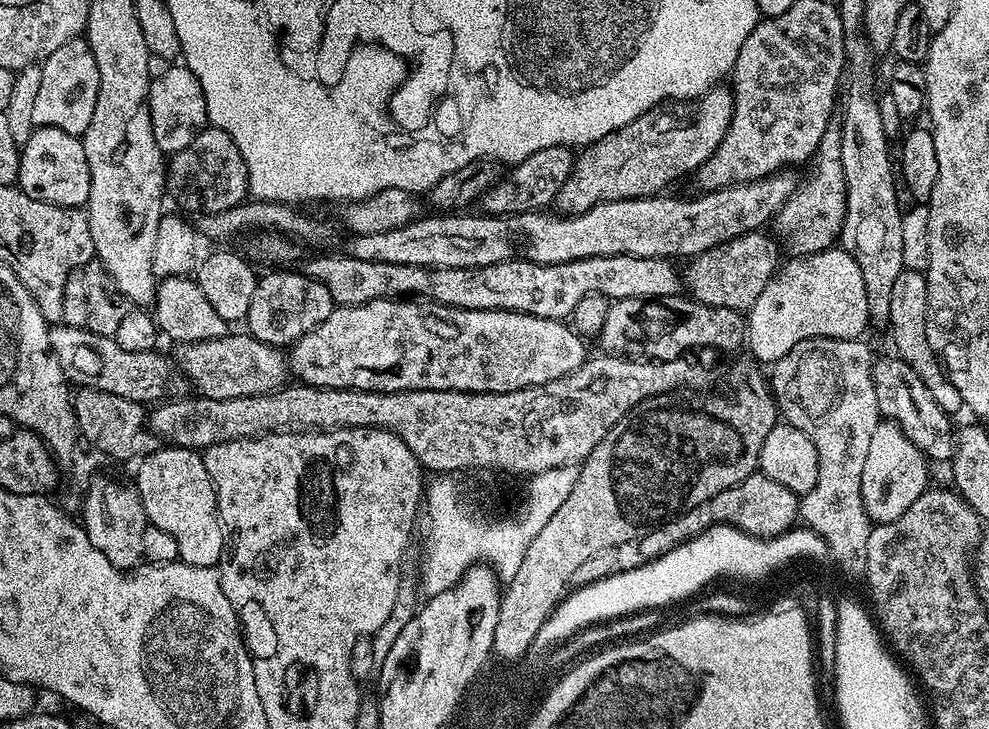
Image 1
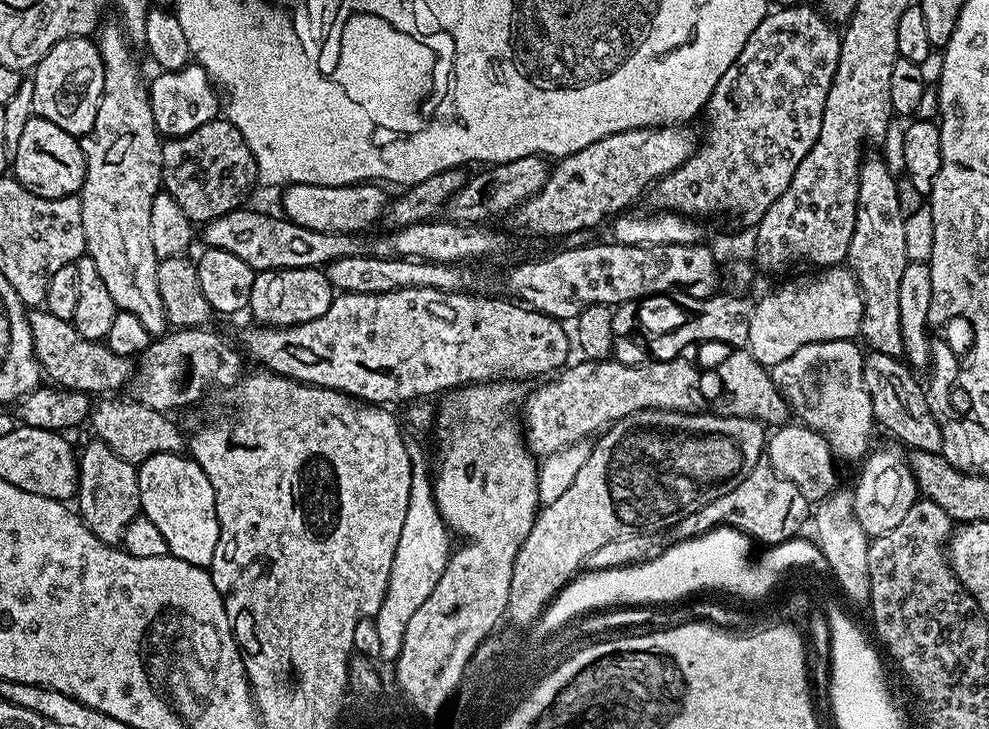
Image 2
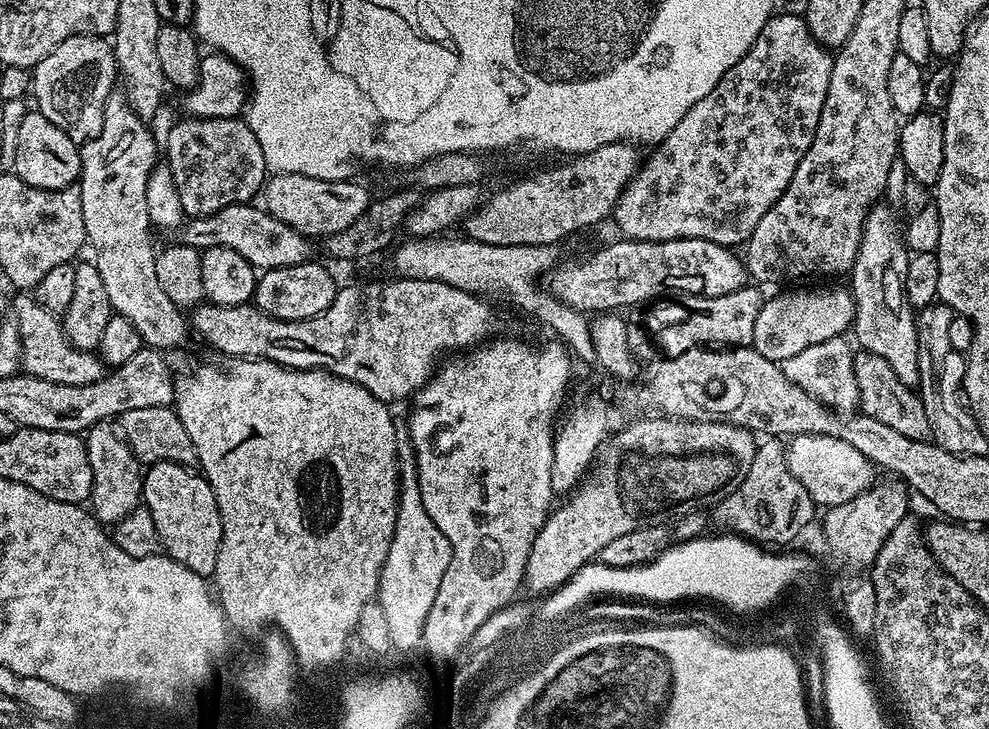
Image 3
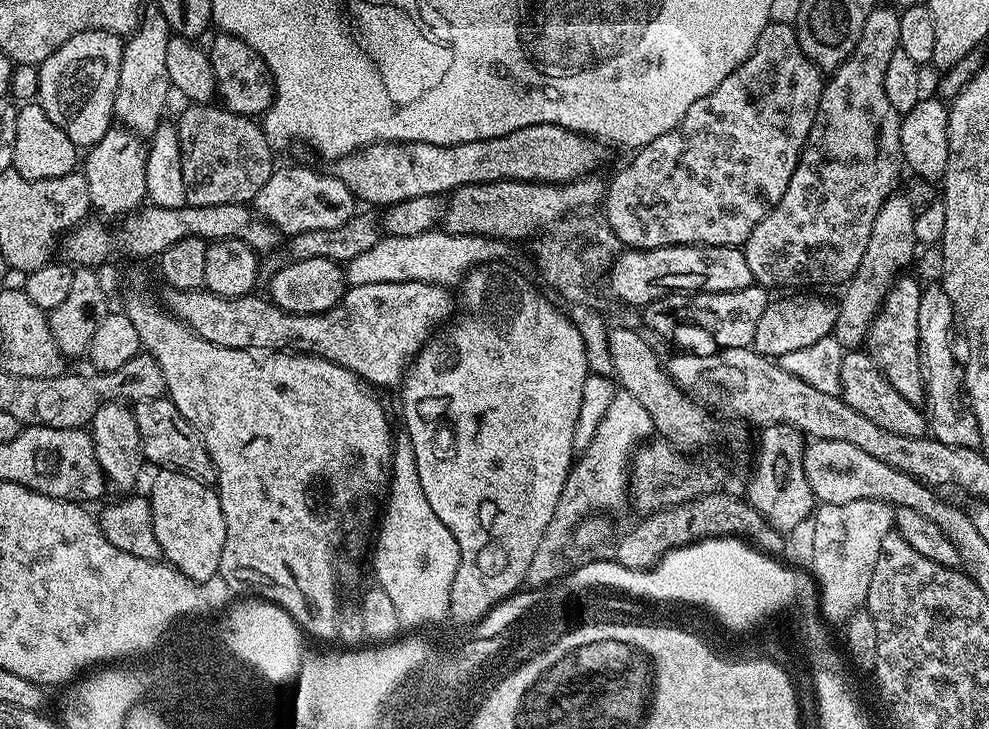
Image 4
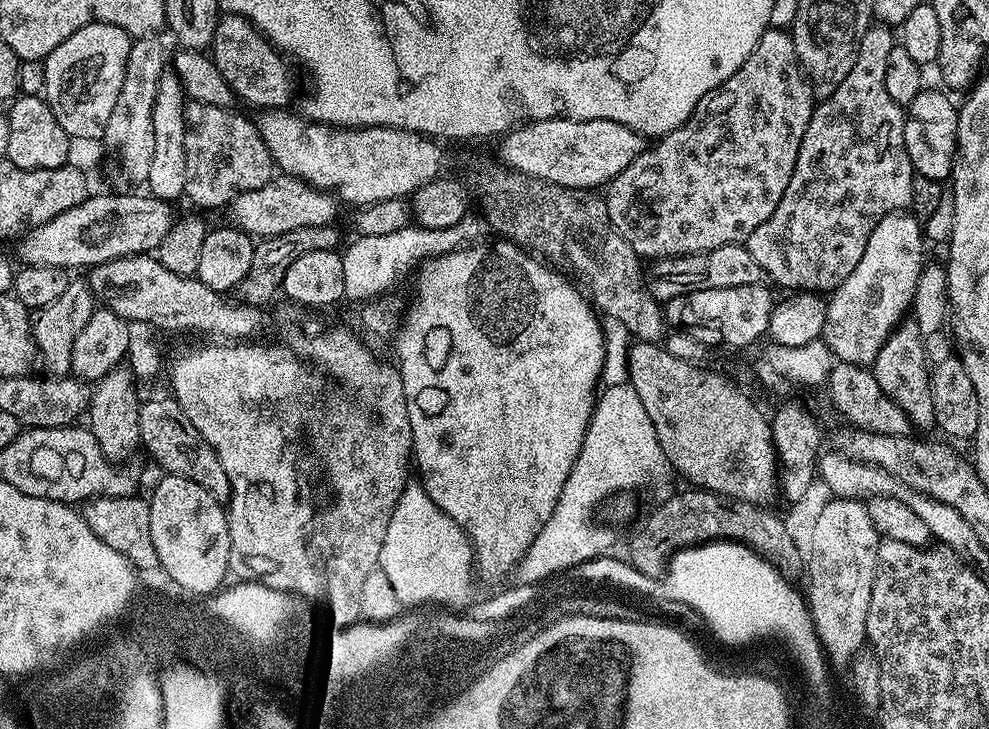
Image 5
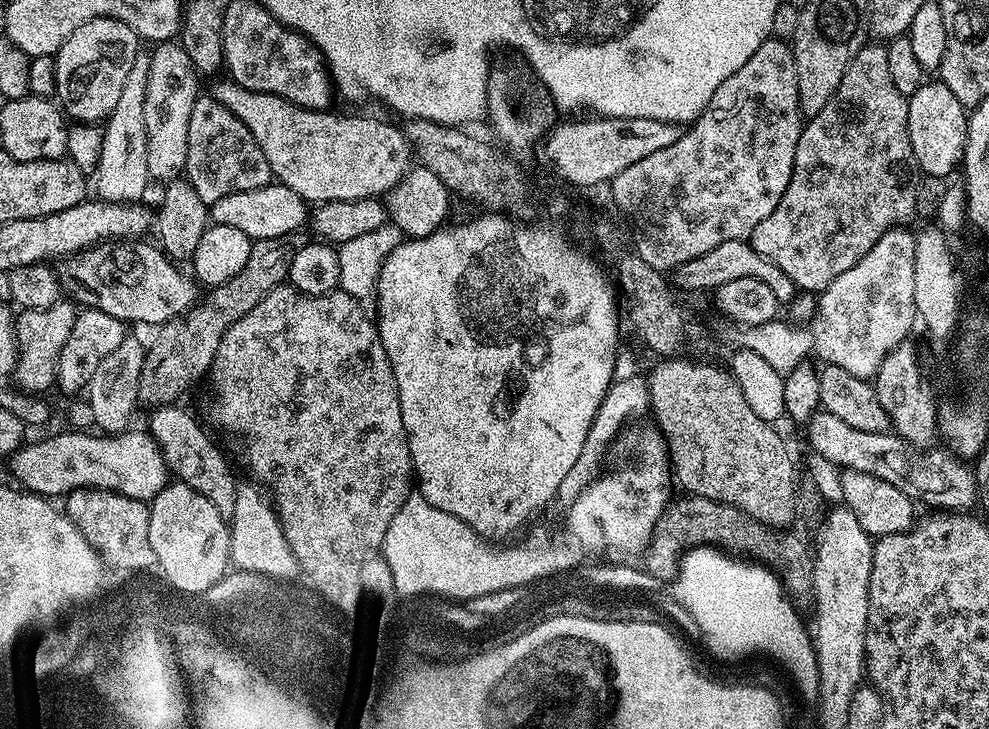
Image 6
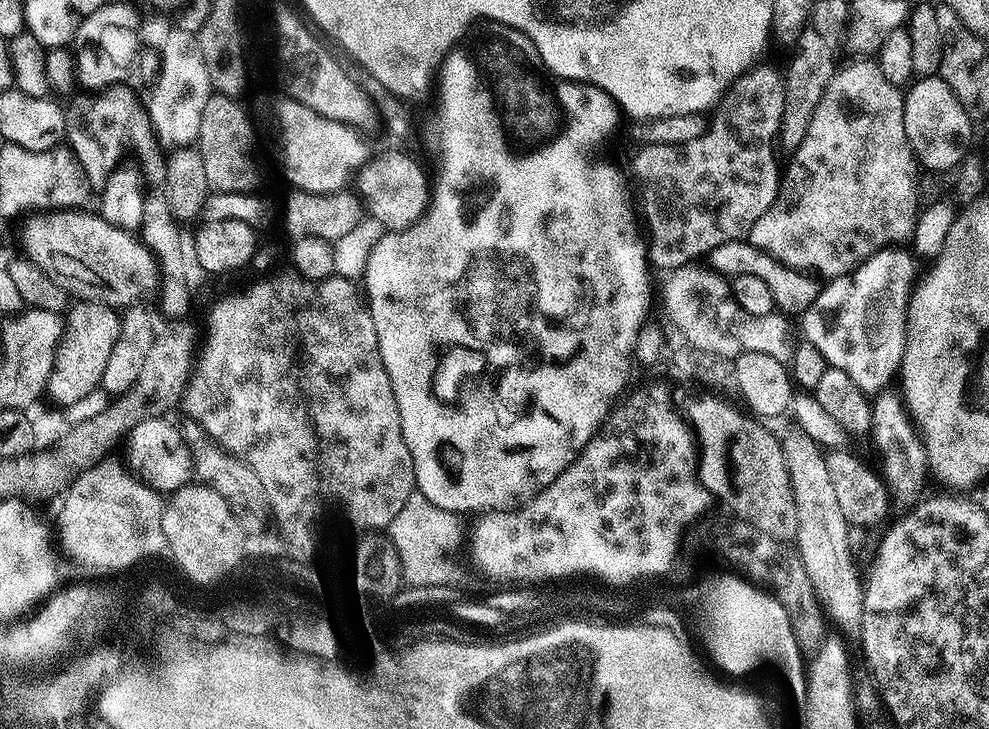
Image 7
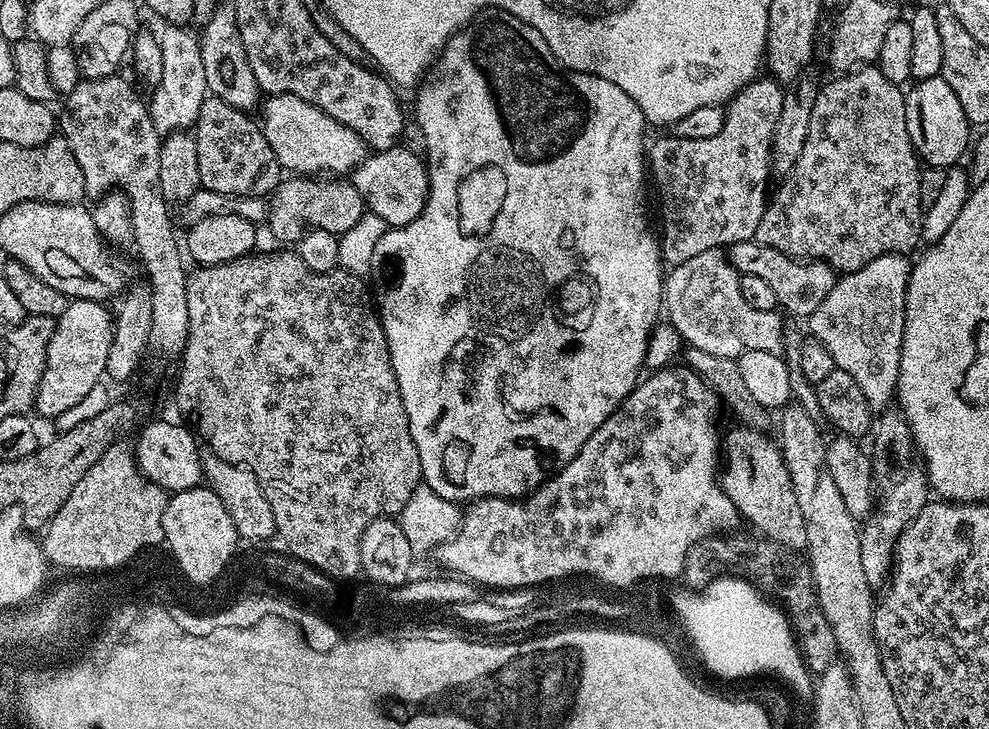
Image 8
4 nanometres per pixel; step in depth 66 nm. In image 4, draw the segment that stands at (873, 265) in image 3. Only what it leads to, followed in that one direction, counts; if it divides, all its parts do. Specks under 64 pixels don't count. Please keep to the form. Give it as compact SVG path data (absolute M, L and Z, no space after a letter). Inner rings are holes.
M904 274L888 289L888 295L879 312L868 328L866 351L872 357L878 370L906 398L906 402L917 406L926 400L926 381L920 365L920 335L918 334L918 306L920 305L921 285L915 275Z

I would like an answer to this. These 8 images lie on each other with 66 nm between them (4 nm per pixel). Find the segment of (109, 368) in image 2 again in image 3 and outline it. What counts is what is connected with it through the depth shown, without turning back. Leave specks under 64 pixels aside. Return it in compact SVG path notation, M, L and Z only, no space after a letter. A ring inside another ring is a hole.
M20 294L15 297L14 311L16 324L20 327L20 347L22 349L22 368L29 376L37 376L46 382L62 382L66 386L90 386L106 375L106 365L96 352L77 350L64 333L64 325L50 310L46 310L36 301L35 295Z

